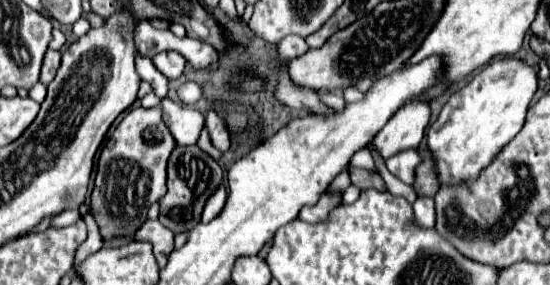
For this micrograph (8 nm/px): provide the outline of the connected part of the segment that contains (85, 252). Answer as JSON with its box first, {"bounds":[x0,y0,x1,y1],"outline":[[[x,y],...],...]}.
{"bounds":[73,213,103,267],"outline":[[[87,213],[85,217],[83,217],[83,221],[87,223],[87,229],[89,229],[89,235],[87,235],[87,239],[83,241],[83,245],[77,249],[77,255],[75,255],[75,263],[73,263],[73,267],[77,267],[79,263],[83,263],[89,255],[93,255],[95,251],[99,251],[101,247],[103,247],[103,241],[101,241],[101,235],[99,235],[99,227],[97,227],[97,223],[95,223],[95,219]]]}

